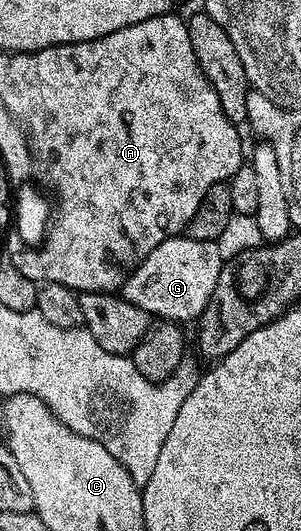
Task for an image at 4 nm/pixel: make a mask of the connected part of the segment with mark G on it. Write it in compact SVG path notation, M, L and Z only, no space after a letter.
M178 234L164 240L132 274L127 277L123 285L123 295L139 310L149 313L150 317L160 318L165 322L190 322L196 321L202 310L211 298L211 290L215 290L215 282L219 282L219 270L223 263L220 243L212 240L193 240L188 234Z

